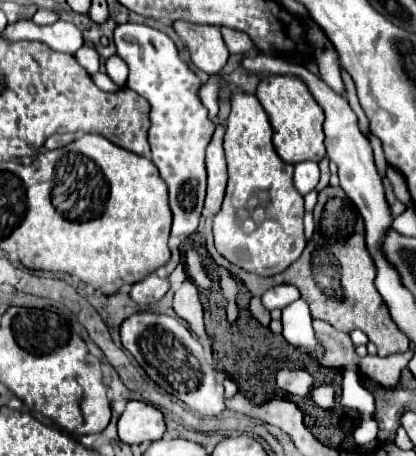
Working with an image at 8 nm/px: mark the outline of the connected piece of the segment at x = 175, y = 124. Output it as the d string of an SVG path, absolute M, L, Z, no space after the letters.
M131 22L117 24L113 40L117 54L129 64L127 88L135 90L151 104L151 160L169 186L169 206L173 212L171 236L189 236L199 226L205 200L205 148L215 132L215 122L207 118L207 108L197 96L201 80L181 62L173 40L161 30Z

